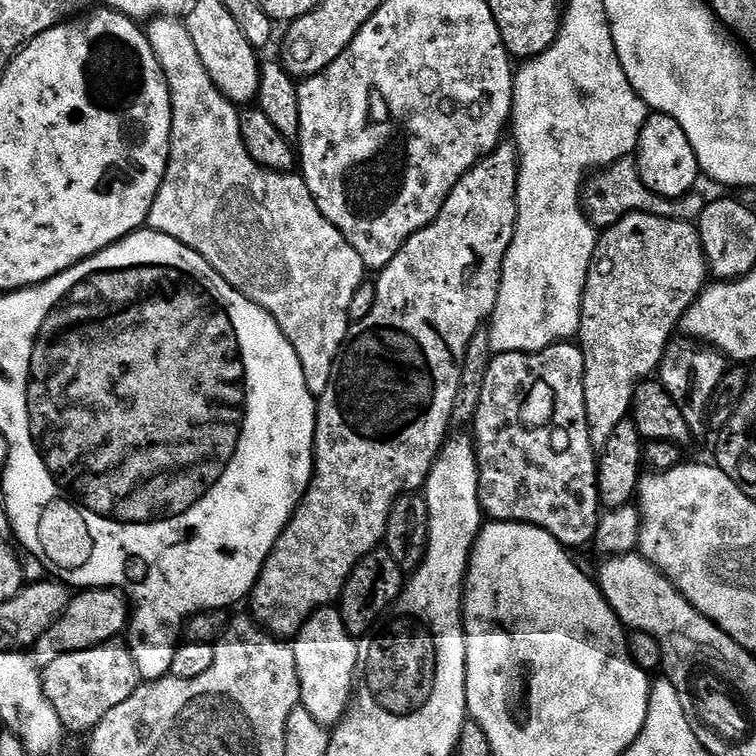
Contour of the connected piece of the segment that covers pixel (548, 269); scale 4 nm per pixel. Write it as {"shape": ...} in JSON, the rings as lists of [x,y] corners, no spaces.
{"shape":[[[556,35],[556,41],[543,52],[541,56],[525,59],[520,69],[515,69],[512,82],[512,114],[510,117],[510,132],[516,139],[516,148],[520,151],[520,173],[516,176],[516,210],[514,210],[515,225],[511,229],[511,239],[504,254],[500,272],[500,293],[496,299],[496,309],[491,314],[488,328],[488,344],[493,353],[502,352],[539,352],[541,348],[549,348],[557,342],[568,342],[580,331],[580,298],[584,280],[588,277],[588,267],[592,261],[592,251],[596,248],[597,229],[593,227],[589,217],[582,207],[582,185],[589,175],[591,164],[603,165],[620,157],[627,157],[635,149],[640,138],[640,116],[636,120],[624,120],[628,112],[620,108],[620,96],[612,96],[612,53],[616,51],[612,36],[561,36]]]}

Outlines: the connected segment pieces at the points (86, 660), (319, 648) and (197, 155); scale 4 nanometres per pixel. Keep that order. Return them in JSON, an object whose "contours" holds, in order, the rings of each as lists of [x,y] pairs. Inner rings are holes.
{"contours":[[[[111,639],[103,644],[76,651],[61,651],[45,668],[42,668],[42,683],[48,704],[54,706],[61,725],[72,732],[91,733],[114,706],[122,706],[130,694],[142,683],[136,660],[127,643],[119,644],[119,639]]],[[[325,606],[319,609],[307,624],[303,629],[304,637],[294,644],[297,674],[300,679],[299,703],[303,710],[305,708],[313,716],[311,719],[315,723],[321,726],[334,726],[345,715],[354,692],[352,675],[355,672],[357,675],[358,672],[357,641],[344,627],[344,620],[335,607]]],[[[176,124],[176,128],[170,126],[170,142],[168,143],[168,165],[164,171],[164,177],[160,183],[156,197],[149,206],[147,227],[153,232],[161,232],[175,240],[181,240],[188,248],[193,248],[200,257],[213,268],[234,290],[238,290],[248,300],[252,300],[262,310],[266,310],[268,315],[276,319],[276,324],[280,327],[285,338],[292,343],[298,358],[304,356],[304,363],[308,364],[308,374],[305,378],[308,387],[313,393],[319,394],[326,390],[328,381],[332,378],[333,368],[320,368],[320,360],[328,360],[328,352],[332,352],[332,336],[336,336],[336,312],[332,312],[332,292],[348,292],[352,284],[365,283],[366,267],[364,257],[355,248],[347,235],[337,229],[320,211],[315,200],[311,198],[310,190],[304,184],[304,177],[300,174],[285,174],[273,172],[259,165],[247,153],[246,146],[243,145],[242,134],[239,132],[239,124],[212,124],[208,132],[196,132],[196,128],[188,128],[188,124]]]]}

